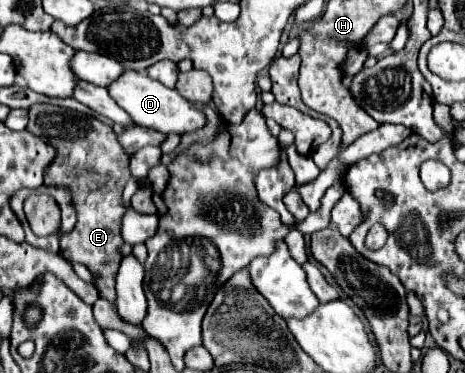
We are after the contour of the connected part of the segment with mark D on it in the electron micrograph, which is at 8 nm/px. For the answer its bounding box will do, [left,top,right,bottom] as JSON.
[107,71,205,135]

